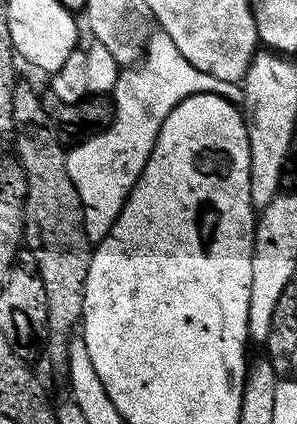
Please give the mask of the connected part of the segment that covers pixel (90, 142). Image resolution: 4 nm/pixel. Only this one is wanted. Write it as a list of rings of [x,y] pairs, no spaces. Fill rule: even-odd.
[[[160,29],[147,40],[143,59],[119,70],[112,92],[110,126],[71,146],[66,156],[68,177],[72,177],[72,185],[76,185],[76,193],[82,202],[82,221],[91,240],[103,239],[112,229],[116,217],[120,217],[120,209],[124,209],[126,199],[152,153],[164,117],[168,117],[180,101],[195,93],[223,95],[235,105],[242,101],[242,88],[238,83],[220,81],[196,69],[196,65],[187,61],[180,49],[172,45],[172,37]]]

